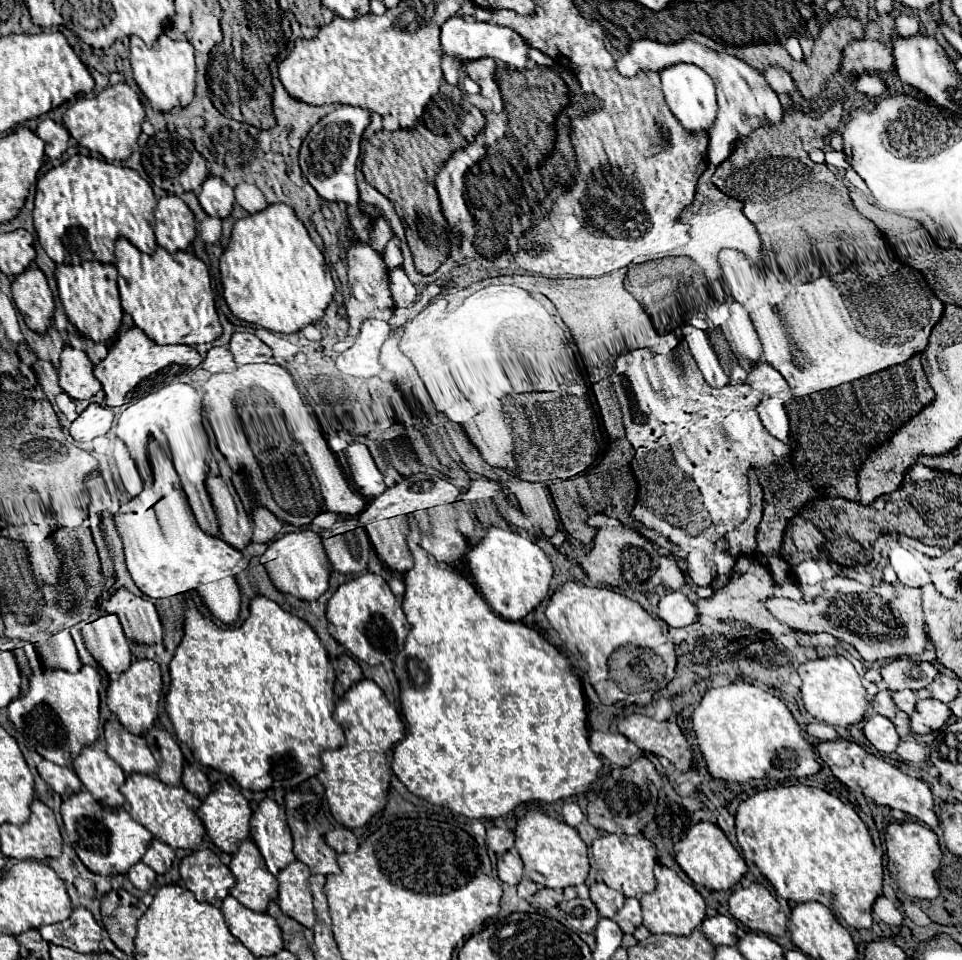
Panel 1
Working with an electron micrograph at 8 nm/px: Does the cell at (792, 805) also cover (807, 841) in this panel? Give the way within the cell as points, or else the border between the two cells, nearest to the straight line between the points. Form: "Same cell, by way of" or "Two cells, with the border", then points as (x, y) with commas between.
Same cell, by way of (796, 825)

